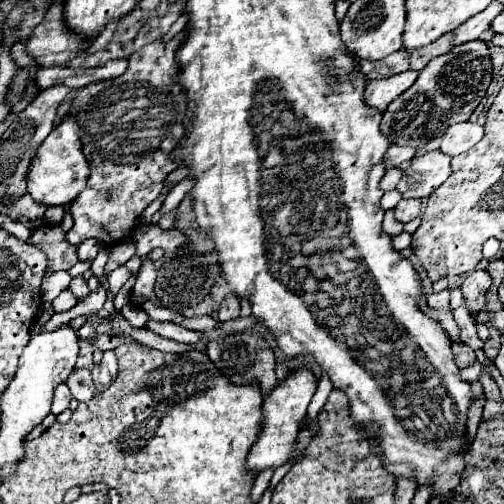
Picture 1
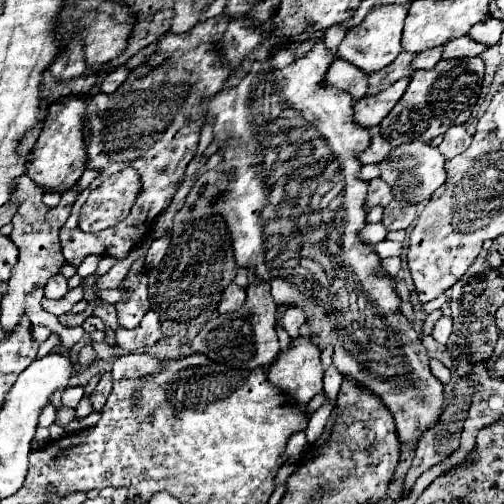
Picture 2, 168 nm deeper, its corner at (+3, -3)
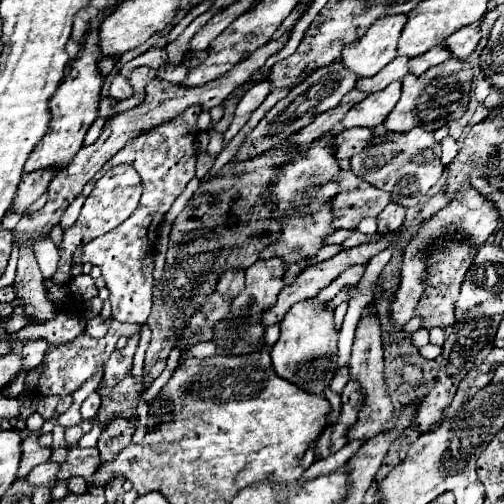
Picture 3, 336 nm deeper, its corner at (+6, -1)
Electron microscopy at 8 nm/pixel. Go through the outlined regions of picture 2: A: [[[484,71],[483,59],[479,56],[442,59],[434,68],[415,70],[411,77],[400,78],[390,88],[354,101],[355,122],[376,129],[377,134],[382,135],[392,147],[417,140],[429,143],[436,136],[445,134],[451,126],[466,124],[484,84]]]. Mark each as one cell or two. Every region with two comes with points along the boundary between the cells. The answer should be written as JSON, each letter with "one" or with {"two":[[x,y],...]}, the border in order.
{"A":{"two":[[410,77],[402,96],[377,124],[376,128]]}}

